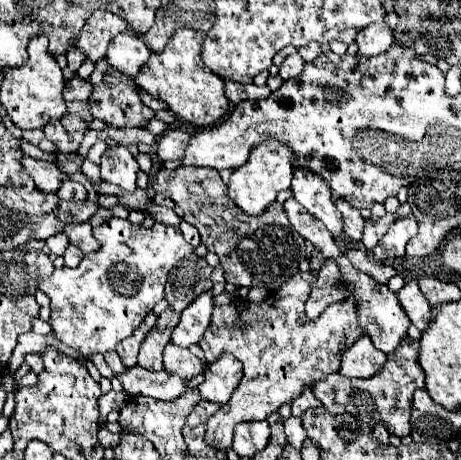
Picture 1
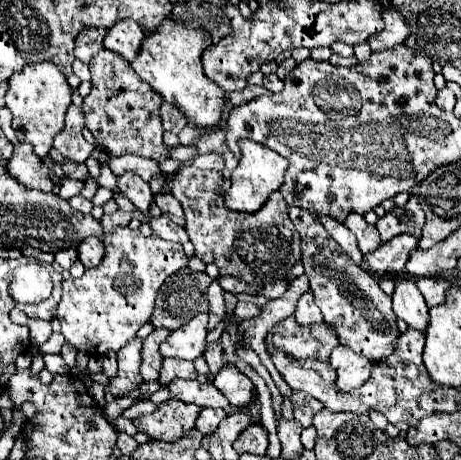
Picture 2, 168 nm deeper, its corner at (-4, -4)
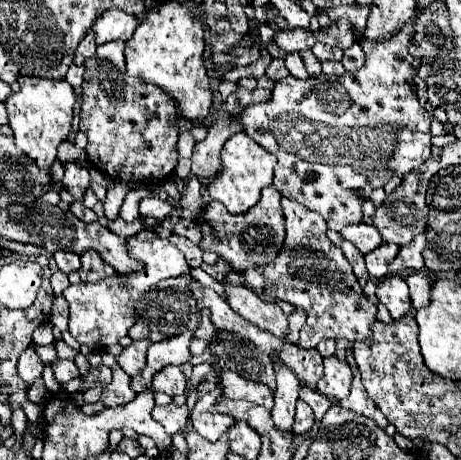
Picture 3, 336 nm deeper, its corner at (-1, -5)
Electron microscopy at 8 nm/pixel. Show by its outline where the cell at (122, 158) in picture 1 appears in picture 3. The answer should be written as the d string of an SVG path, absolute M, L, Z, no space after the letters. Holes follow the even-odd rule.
M157 196L141 200L141 214L143 216L153 216L157 220L165 220L171 216L171 212L173 212L173 206L167 200L159 200Z

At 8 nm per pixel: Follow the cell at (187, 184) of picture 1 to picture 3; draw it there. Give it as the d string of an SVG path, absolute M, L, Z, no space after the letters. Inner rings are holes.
M265 186L261 190L261 200L247 214L239 216L229 214L223 204L211 202L197 220L203 230L203 240L199 248L223 256L235 272L245 272L249 268L271 262L271 258L279 254L279 246L283 246L285 238L285 226L283 226L285 218L279 200L281 200L279 190L275 186Z

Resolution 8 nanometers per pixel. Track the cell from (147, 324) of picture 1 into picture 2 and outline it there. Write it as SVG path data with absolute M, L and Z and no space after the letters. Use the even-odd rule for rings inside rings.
M136 337L118 351L118 377L110 381L110 391L114 397L134 391L140 383L140 361L142 361L142 339Z

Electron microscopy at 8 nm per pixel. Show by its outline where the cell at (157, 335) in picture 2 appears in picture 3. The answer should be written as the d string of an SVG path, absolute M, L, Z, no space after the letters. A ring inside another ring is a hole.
M147 338L131 342L131 346L123 348L119 352L119 356L115 358L117 366L121 366L129 376L139 374L139 370L143 370L143 366L145 366L145 354L147 354L147 346L149 344L151 342L147 342Z

